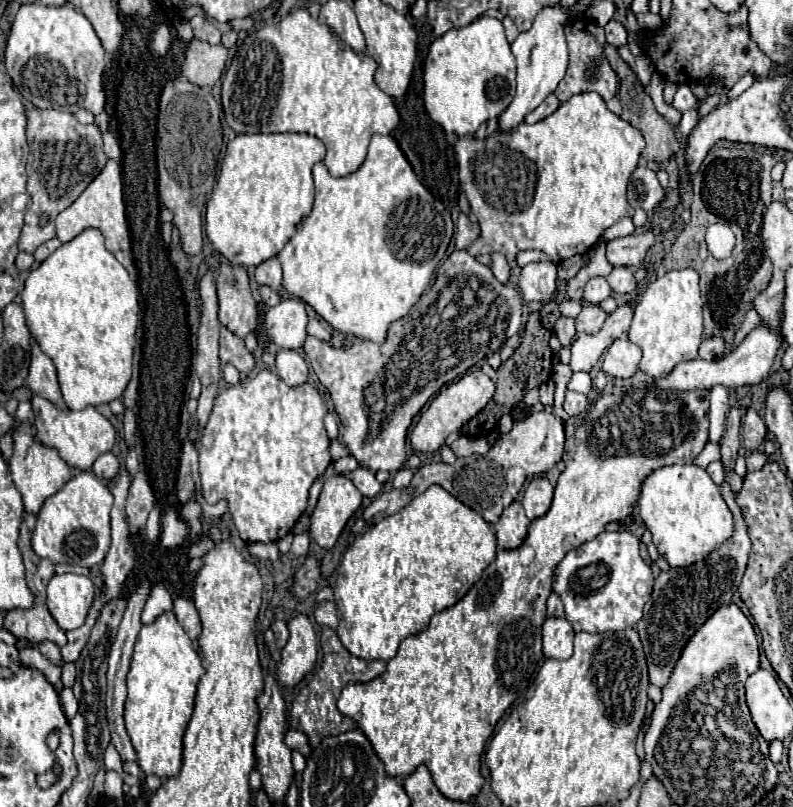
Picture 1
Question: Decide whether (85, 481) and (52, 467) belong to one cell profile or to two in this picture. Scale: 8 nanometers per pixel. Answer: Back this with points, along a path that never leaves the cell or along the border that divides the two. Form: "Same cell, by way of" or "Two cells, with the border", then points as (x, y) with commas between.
Two cells, with the border (36, 514), (41, 510), (45, 499), (60, 491), (65, 486), (65, 483), (69, 482), (74, 473)

